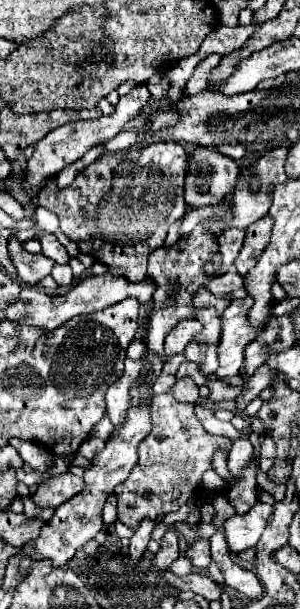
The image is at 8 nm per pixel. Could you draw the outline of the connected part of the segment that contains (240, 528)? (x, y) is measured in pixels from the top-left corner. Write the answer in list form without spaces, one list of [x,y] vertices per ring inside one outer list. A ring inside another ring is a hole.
[[[256,503],[246,515],[232,515],[232,519],[224,525],[224,535],[228,549],[232,553],[242,553],[248,547],[254,547],[266,527],[266,521],[272,515],[272,505]]]

